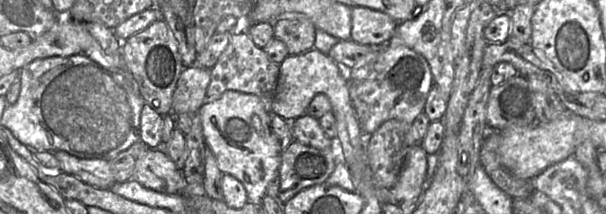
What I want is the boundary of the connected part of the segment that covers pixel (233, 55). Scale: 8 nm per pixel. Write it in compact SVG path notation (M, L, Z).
M247 30L233 31L230 42L214 67L206 91L205 102L213 102L228 90L257 95L268 112L273 101L280 64L272 62L262 48L255 45Z

